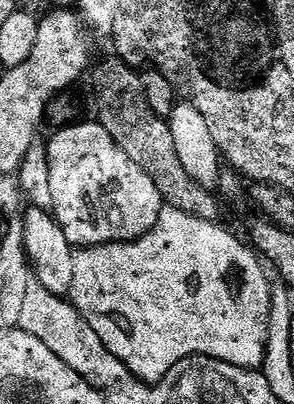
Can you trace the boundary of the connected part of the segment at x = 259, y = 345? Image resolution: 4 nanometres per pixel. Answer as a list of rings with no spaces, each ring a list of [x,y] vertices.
[[[165,206],[158,222],[142,238],[76,252],[72,305],[102,338],[102,346],[145,384],[160,383],[178,362],[191,356],[209,356],[249,370],[263,369],[273,285],[268,284],[269,273],[261,257],[243,239],[220,226],[217,221],[204,221]]]

